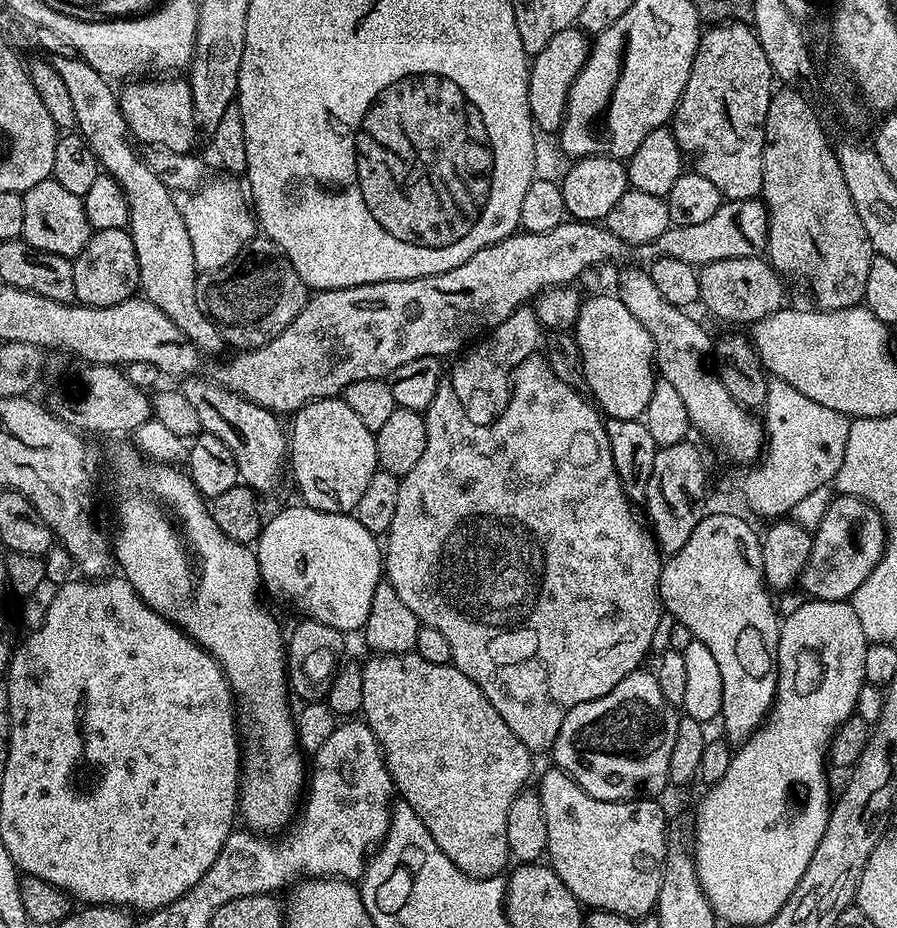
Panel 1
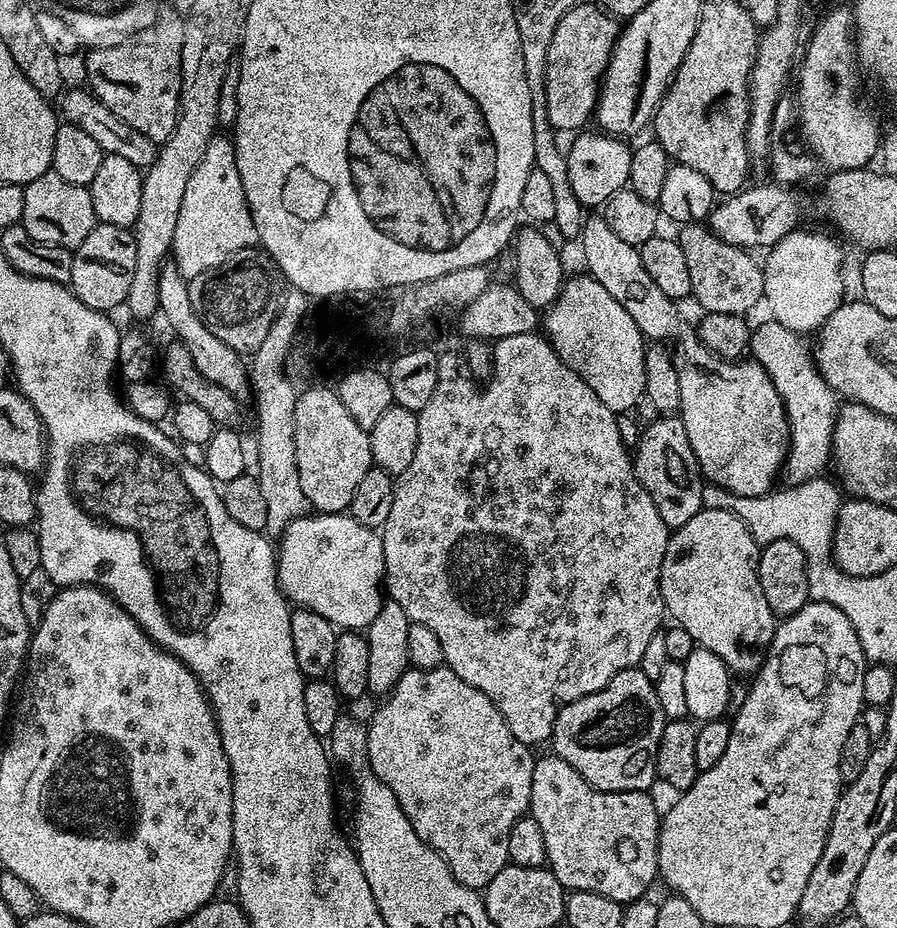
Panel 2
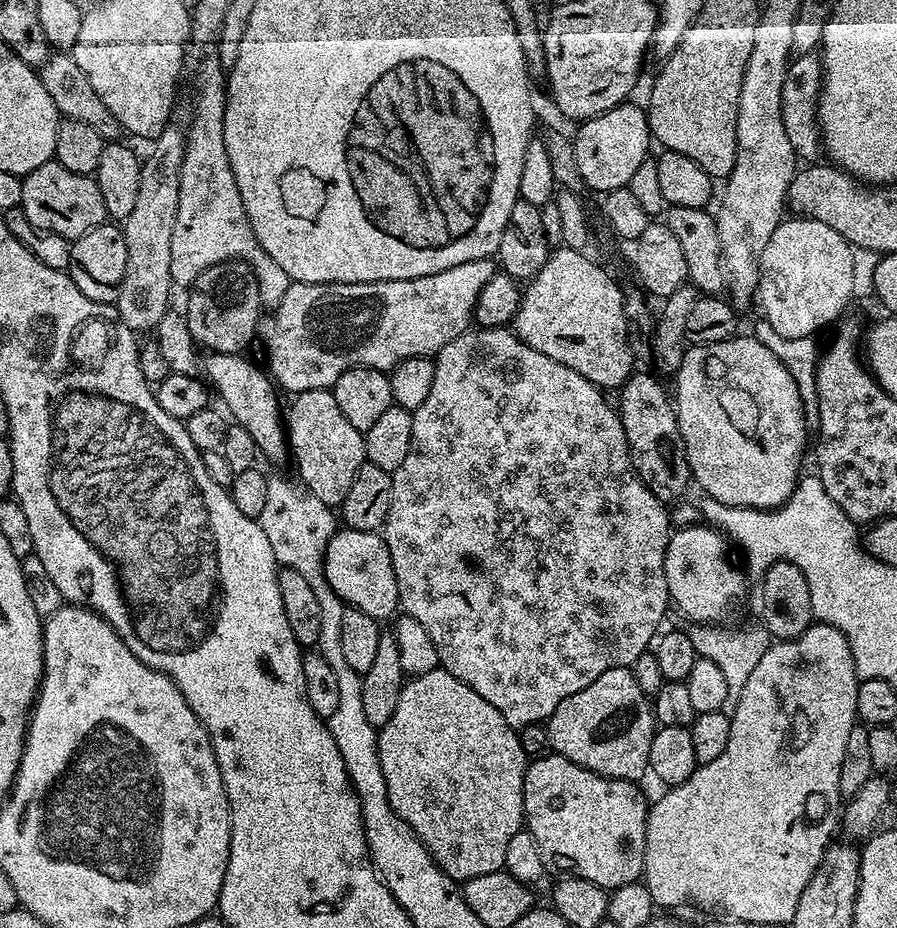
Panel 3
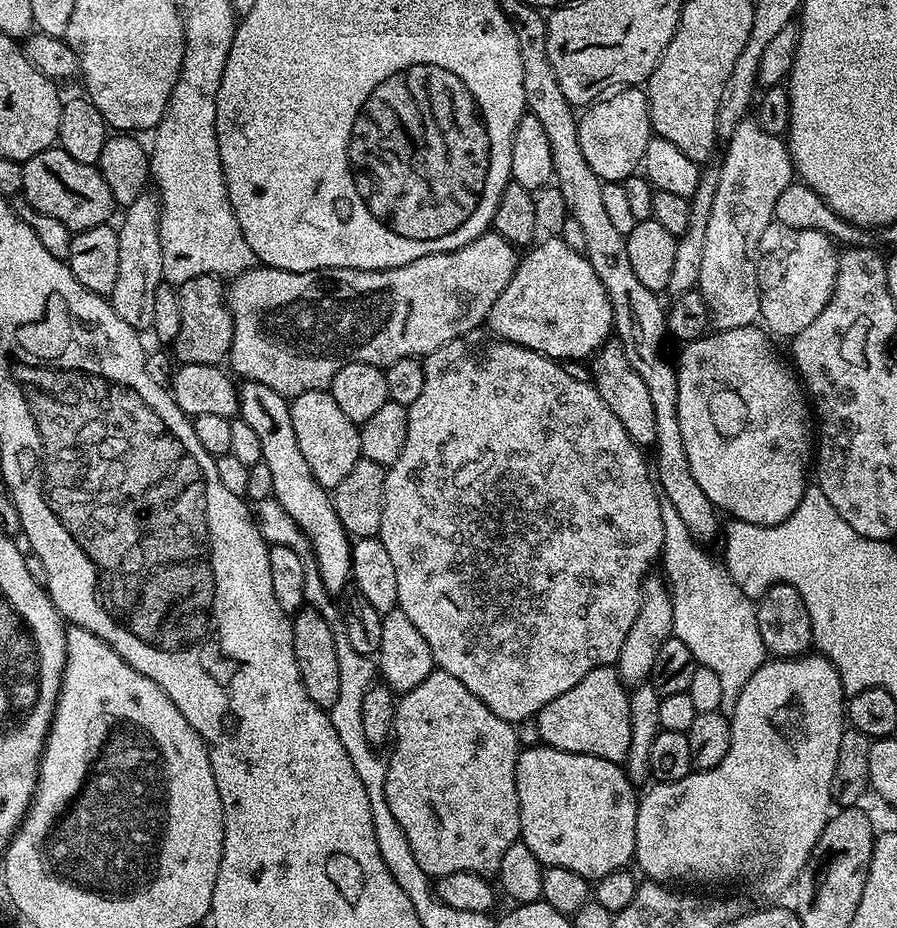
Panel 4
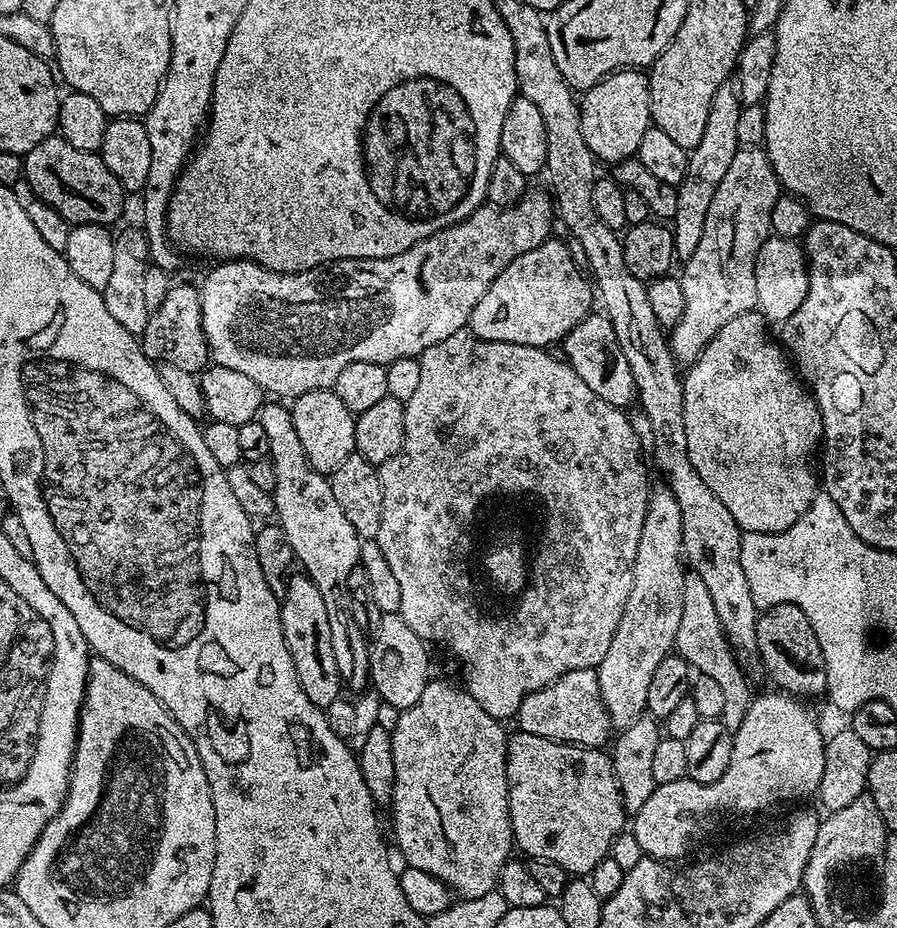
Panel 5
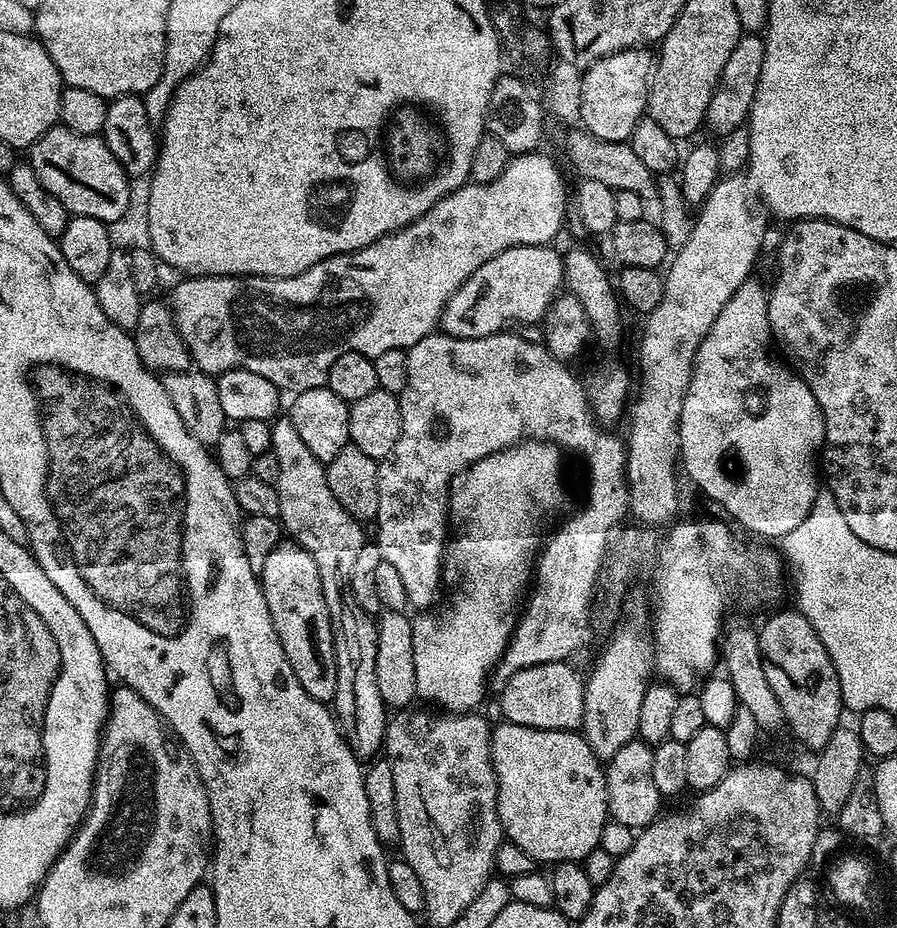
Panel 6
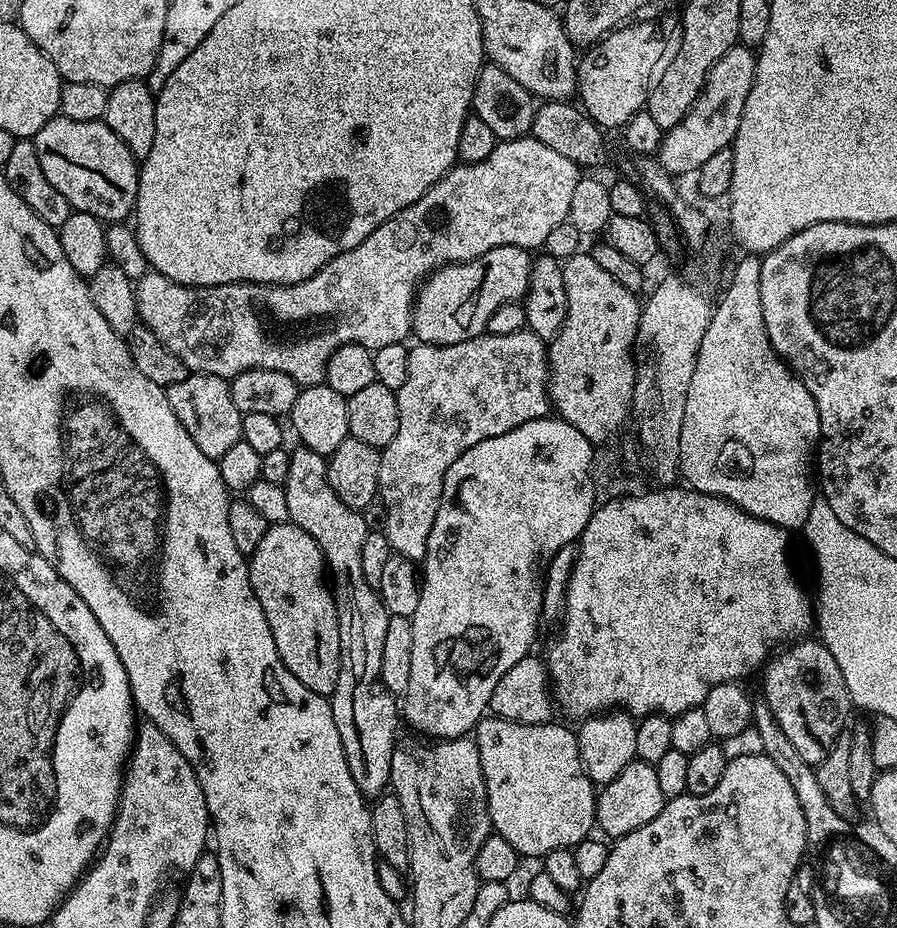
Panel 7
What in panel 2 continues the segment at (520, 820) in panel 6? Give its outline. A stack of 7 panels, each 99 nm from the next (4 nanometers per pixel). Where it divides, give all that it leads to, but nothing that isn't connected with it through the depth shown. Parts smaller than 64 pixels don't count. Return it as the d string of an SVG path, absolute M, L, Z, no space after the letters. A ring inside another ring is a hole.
M555 754L540 756L534 766L534 782L530 786L530 814L534 822L538 822L538 827L542 829L542 838L546 841L546 854L548 855L547 867L552 869L552 873L558 878L560 885L565 890L577 892L578 890L591 890L594 894L602 894L602 898L610 898L614 902L625 905L635 900L643 900L649 895L648 887L652 883L657 883L660 867L658 866L658 834L660 833L660 821L662 819L661 809L656 809L656 804L651 800L648 792L603 792L597 788L592 788L570 762L566 762L562 757Z

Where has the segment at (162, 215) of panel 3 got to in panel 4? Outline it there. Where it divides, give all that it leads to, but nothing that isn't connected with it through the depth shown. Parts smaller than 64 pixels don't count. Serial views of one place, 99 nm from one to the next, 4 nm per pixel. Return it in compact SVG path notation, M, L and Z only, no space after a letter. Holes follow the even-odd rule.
M146 190L123 209L124 221L118 224L118 282L110 297L112 309L137 330L151 329L154 322L154 294L164 280L162 274L162 242L160 241L160 198Z

